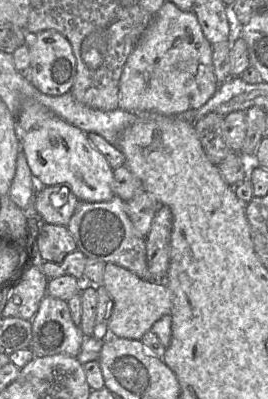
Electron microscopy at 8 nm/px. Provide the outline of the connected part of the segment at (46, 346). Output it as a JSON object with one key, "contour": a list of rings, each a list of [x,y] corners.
{"contour":[[[46,294],[31,324],[29,348],[35,356],[65,354],[77,357],[80,353],[83,333],[73,322],[67,301]]]}

